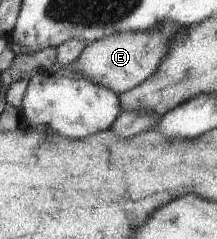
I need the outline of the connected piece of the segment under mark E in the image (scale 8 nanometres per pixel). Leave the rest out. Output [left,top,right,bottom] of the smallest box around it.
[71,24,178,95]

